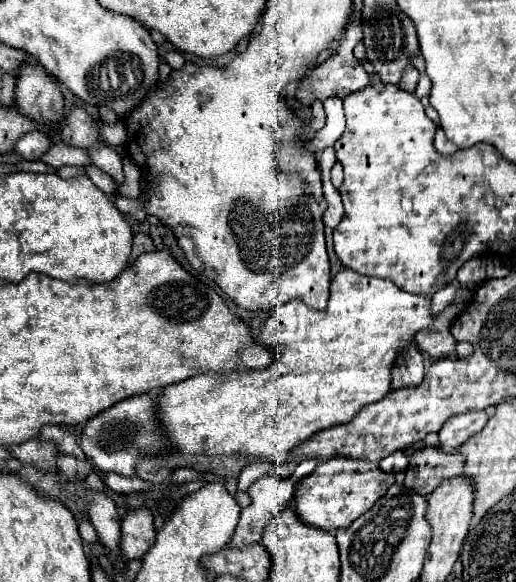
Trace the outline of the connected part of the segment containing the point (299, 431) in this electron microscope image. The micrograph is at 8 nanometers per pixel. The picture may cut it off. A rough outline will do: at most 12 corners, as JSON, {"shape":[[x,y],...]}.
{"shape":[[348,267],[278,307],[268,367],[162,389],[176,453],[282,465],[390,391],[430,297]]}

